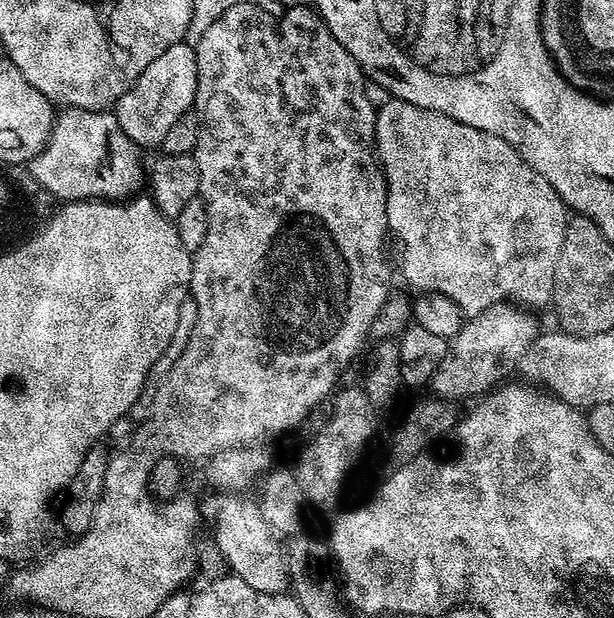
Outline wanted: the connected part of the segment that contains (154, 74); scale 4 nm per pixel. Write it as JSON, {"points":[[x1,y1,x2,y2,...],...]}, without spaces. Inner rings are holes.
{"points":[[185,42,170,46,159,58,154,58,146,70,122,94,122,98,114,106,114,115,118,126,122,126,122,134,130,138,141,149,156,148,166,138,166,130,178,122,187,112,193,111,196,103,196,87,198,86,198,62,196,50]]}

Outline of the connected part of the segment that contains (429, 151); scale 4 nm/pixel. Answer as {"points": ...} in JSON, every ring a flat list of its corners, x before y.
{"points":[[388,98,385,101,384,105,382,103,379,105,376,113,376,154,380,167,384,170,386,182,388,231,393,237,396,235,400,239,400,252,404,255,405,278,414,287,420,288,416,290,421,293,446,294,468,318,509,298,516,302,523,302,525,305,549,305,553,301,554,270,558,266,558,256,562,251,562,242,566,238,567,224,570,219,570,209,563,198,552,189,550,182,546,182,546,178,542,178,542,174,538,174,538,170,534,170,521,158,519,150,510,146,510,142,506,142,501,136,486,134,486,130,466,126,466,122,458,122,458,118,438,114,438,110,414,106,405,100]]}

